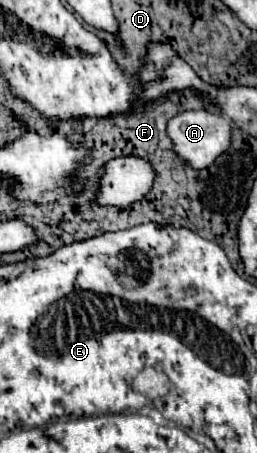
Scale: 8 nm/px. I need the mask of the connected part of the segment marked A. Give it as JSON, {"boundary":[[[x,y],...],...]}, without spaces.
{"boundary":[[[187,110],[177,114],[169,120],[167,126],[169,138],[175,144],[175,152],[191,166],[191,168],[207,168],[211,166],[223,152],[229,150],[233,140],[233,122],[223,112],[209,112],[201,110]]]}

